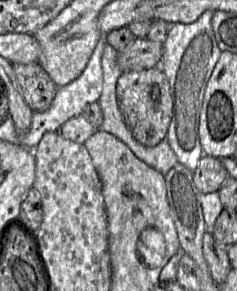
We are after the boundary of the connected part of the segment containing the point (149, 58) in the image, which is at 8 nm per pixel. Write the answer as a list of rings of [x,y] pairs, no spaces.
[[[135,38],[123,51],[118,52],[117,61],[122,71],[145,70],[160,66],[162,55],[162,43]]]

